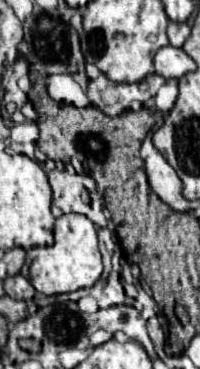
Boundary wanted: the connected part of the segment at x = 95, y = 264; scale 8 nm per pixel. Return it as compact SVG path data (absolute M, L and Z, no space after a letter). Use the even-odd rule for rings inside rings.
M68 213L58 217L54 223L54 245L46 249L30 249L26 261L32 261L30 283L36 291L44 295L70 293L82 287L92 287L102 275L102 257L98 251L96 225L80 213Z

